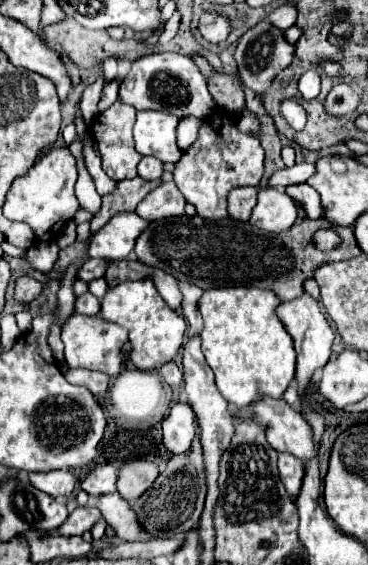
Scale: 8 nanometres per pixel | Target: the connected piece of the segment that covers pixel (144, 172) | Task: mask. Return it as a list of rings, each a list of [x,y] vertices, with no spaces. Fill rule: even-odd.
[[[143,158],[137,164],[137,174],[143,180],[157,180],[163,174],[163,162],[159,162],[157,158]]]

